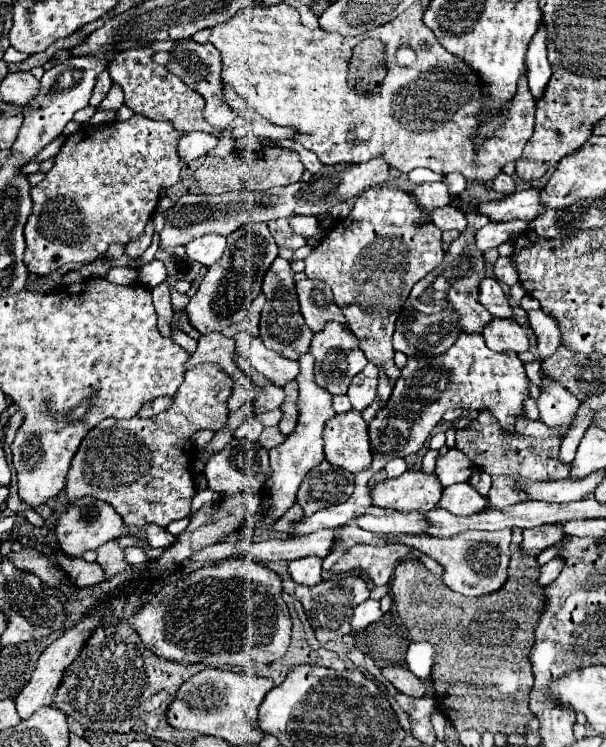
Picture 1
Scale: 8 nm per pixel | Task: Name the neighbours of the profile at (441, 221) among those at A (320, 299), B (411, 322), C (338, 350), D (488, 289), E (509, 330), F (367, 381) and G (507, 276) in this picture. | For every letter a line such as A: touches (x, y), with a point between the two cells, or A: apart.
A: apart
B: touches (466, 222)
C: apart
D: apart
E: apart
F: apart
G: apart

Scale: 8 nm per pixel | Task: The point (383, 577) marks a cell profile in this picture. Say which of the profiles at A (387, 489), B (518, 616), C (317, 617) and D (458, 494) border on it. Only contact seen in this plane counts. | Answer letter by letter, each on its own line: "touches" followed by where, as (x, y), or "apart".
A: apart
B: touches (395, 568)
C: touches (348, 572)
D: apart

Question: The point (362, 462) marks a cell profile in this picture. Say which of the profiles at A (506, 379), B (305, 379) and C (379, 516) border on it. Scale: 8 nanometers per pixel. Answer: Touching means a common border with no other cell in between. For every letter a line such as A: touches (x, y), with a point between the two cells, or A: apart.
A: touches (369, 450)
B: touches (322, 434)
C: apart

